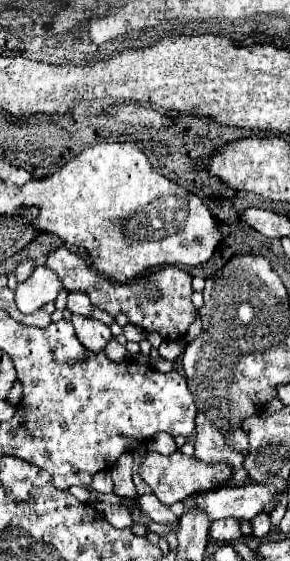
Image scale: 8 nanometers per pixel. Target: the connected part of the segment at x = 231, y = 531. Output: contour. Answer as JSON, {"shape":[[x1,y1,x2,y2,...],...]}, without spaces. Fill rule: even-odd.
{"shape":[[225,518,225,520,213,522,209,526,209,534,215,542,237,542,243,536,237,518]]}

